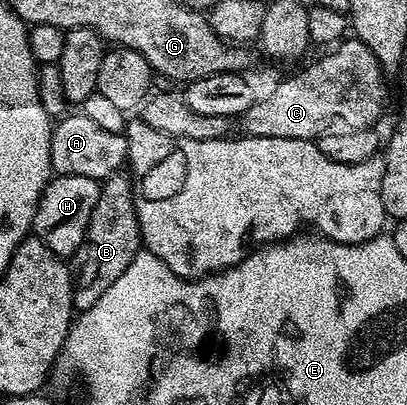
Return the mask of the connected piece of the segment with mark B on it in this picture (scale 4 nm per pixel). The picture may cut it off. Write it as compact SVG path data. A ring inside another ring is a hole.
M119 173L110 176L101 184L102 192L96 201L96 209L92 209L92 221L88 221L88 229L78 252L72 257L72 278L74 281L74 310L81 313L92 309L108 288L132 265L143 246L138 211L134 208L134 188L129 178Z

